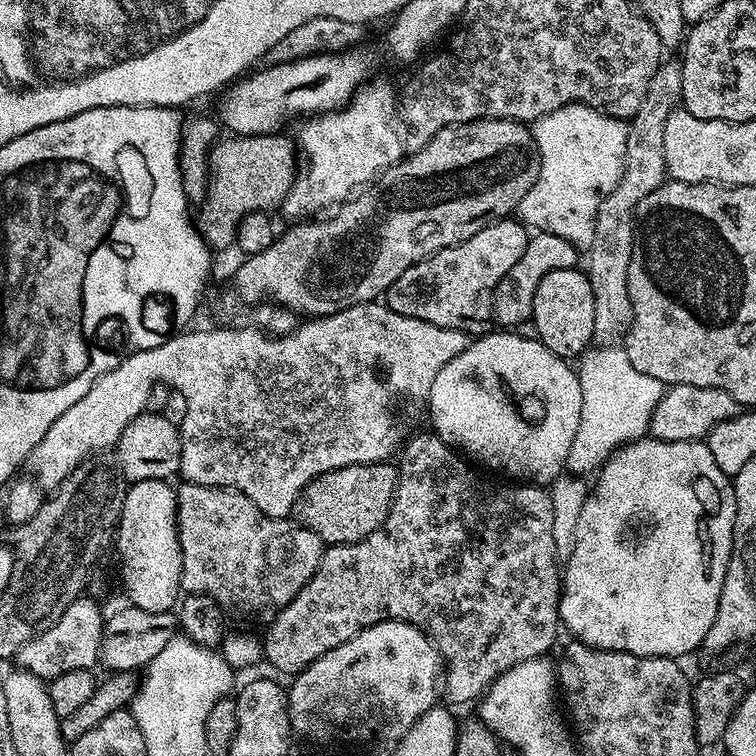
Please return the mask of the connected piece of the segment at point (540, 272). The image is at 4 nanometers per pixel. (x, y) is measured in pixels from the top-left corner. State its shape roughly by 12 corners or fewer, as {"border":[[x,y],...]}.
{"border":[[536,232],[494,290],[504,330],[527,325],[538,282],[577,267],[578,249]]}

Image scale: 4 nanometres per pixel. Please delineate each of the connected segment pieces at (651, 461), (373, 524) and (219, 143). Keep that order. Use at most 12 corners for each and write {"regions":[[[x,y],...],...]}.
{"regions":[[[707,443],[612,452],[560,619],[607,652],[703,645],[732,557]],[[395,463],[311,480],[294,519],[325,545],[353,544],[388,517]],[[282,134],[229,135],[207,158],[198,227],[232,248],[251,212],[279,209],[298,175]]]}

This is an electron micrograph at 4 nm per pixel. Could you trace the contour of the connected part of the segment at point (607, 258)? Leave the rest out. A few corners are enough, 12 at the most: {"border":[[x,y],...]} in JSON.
{"border":[[661,63],[627,121],[622,178],[596,215],[586,271],[594,340],[632,325],[636,207],[665,182],[679,63]]}

